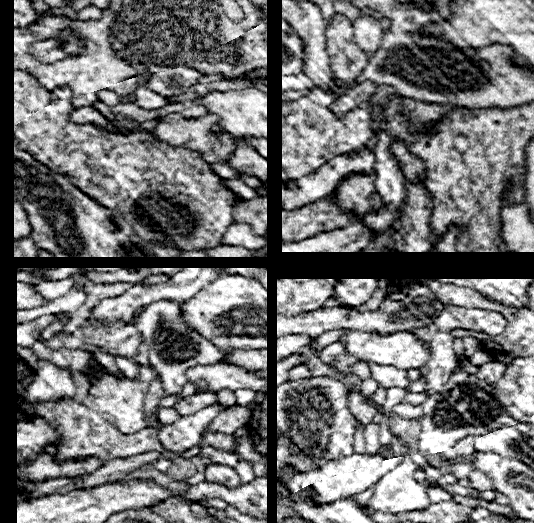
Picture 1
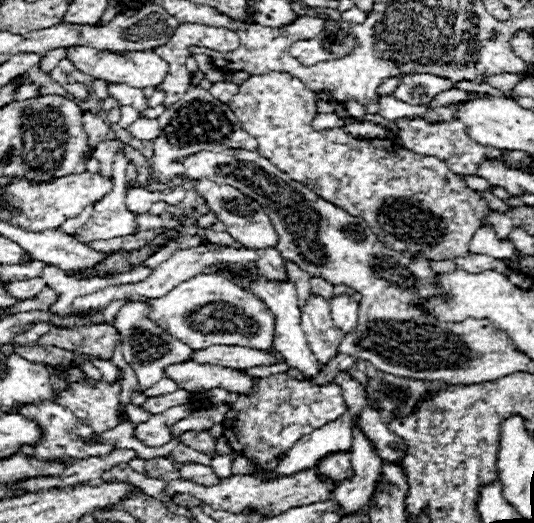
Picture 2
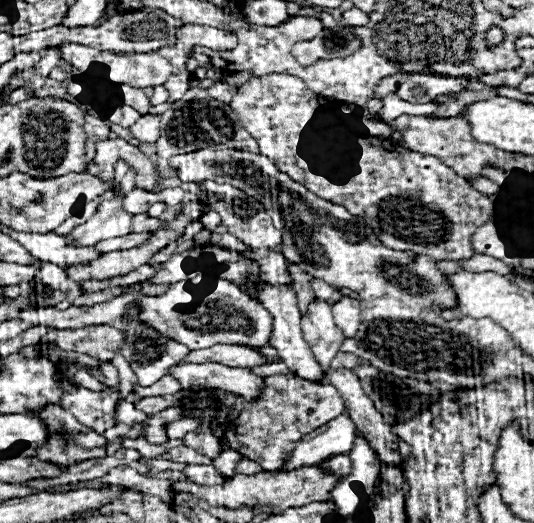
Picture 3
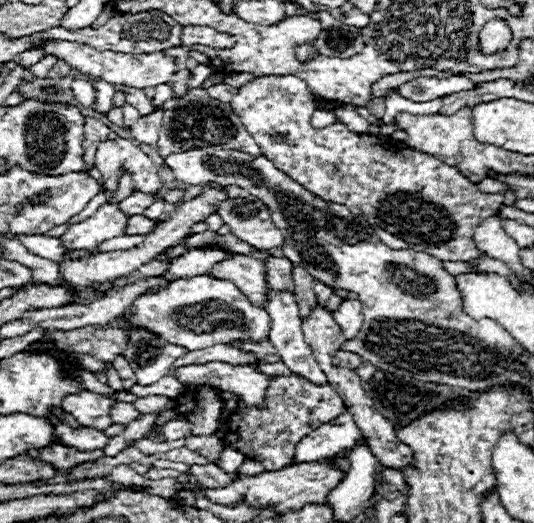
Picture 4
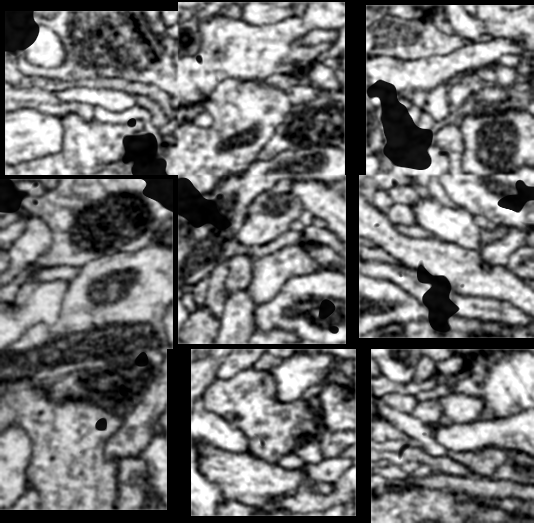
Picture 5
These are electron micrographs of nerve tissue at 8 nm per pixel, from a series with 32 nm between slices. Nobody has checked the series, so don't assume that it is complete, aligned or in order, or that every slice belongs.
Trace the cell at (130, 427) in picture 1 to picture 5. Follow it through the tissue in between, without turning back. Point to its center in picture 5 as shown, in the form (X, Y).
(457, 408)

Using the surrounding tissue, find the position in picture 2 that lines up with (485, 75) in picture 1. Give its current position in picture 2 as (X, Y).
(460, 351)

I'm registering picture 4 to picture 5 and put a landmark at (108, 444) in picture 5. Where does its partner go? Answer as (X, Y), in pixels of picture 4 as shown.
(413, 458)

